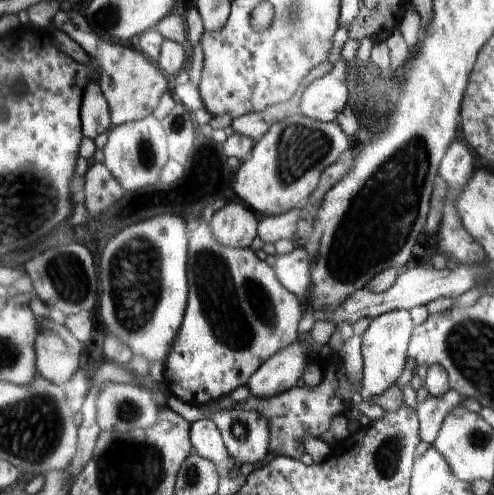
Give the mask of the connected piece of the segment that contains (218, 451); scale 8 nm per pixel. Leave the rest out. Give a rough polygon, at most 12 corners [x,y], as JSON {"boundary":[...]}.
{"boundary":[[209,418],[193,422],[197,454],[217,466],[229,458],[223,432]]}

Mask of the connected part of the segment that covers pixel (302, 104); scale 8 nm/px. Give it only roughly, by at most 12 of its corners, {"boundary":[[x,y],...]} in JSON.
{"boundary":[[341,58],[299,100],[303,116],[337,122],[349,104]]}

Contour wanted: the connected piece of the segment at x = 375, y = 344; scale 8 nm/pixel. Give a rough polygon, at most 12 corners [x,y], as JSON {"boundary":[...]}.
{"boundary":[[393,310],[363,334],[363,400],[403,374],[415,322]]}

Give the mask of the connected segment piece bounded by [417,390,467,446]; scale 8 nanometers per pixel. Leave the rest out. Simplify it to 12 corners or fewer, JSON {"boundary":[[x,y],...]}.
{"boundary":[[457,390],[419,404],[421,438],[431,446],[437,442],[445,418],[463,406]]}

